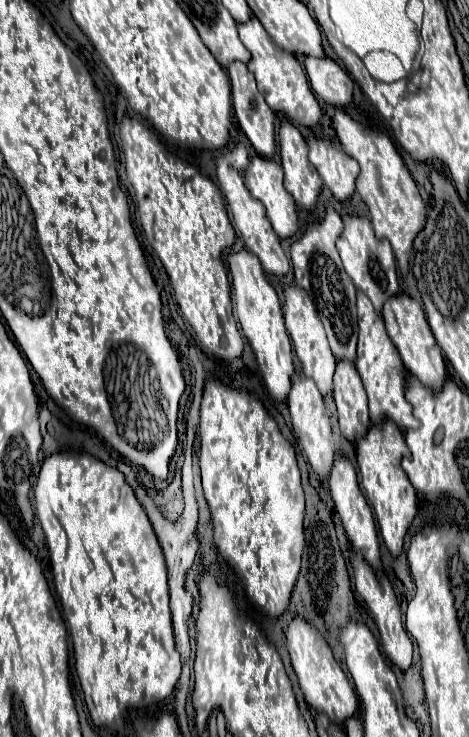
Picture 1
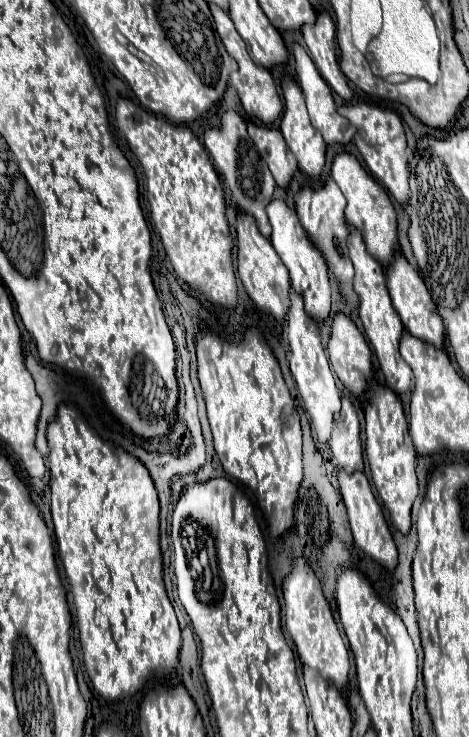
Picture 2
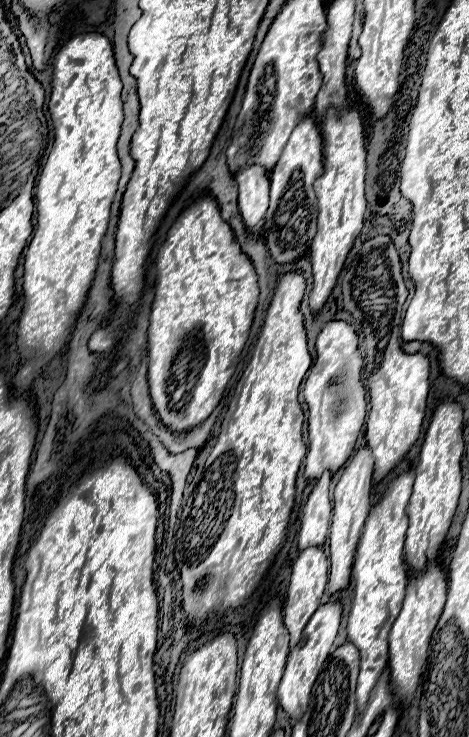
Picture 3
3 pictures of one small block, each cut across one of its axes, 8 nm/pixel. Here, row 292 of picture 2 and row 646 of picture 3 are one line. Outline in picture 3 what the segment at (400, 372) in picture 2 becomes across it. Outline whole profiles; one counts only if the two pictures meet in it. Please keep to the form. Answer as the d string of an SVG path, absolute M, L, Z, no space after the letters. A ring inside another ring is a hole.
M404 472L390 482L382 500L370 510L352 568L354 580L354 602L348 618L348 640L360 650L360 676L358 676L358 712L362 714L378 676L388 664L388 632L400 612L400 602L404 600L408 570L402 560L402 546L408 528L408 500L412 494L414 472Z

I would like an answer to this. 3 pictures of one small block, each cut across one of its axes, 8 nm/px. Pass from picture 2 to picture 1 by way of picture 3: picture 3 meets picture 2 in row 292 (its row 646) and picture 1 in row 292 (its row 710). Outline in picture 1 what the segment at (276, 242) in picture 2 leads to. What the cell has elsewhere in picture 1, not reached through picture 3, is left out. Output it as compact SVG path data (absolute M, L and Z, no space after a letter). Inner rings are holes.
M288 286L284 290L286 294L286 302L284 302L284 322L286 322L286 330L292 338L294 344L294 352L302 364L302 372L312 378L320 390L322 396L332 392L332 376L334 376L334 368L336 368L336 358L332 356L332 350L328 348L328 340L326 340L326 332L324 326L318 318L316 306L310 300L310 296L300 288L300 286Z

